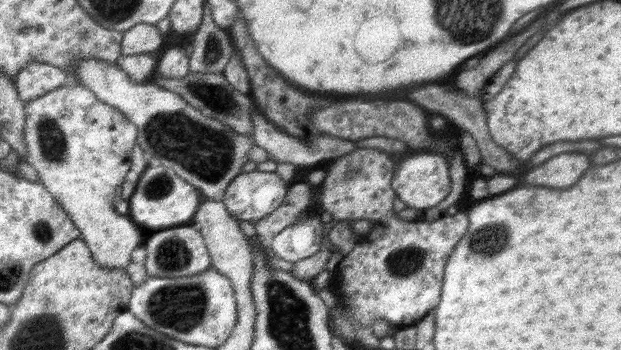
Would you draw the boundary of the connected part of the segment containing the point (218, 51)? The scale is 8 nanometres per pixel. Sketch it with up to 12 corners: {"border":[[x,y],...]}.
{"border":[[203,17],[192,38],[189,73],[223,73],[230,36]]}

